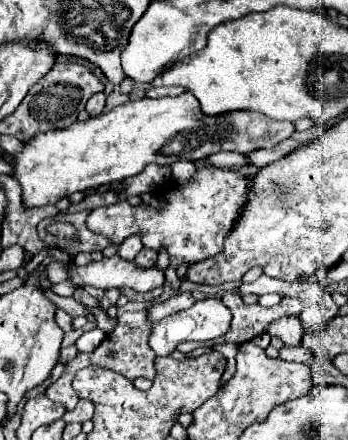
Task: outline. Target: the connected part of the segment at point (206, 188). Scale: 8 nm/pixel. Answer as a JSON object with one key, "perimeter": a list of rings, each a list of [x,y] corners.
{"perimeter":[[[199,166],[193,180],[177,184],[171,190],[159,192],[159,208],[151,204],[131,206],[127,200],[119,200],[113,206],[95,208],[87,216],[87,228],[95,234],[103,234],[111,244],[119,246],[125,238],[139,234],[143,246],[159,252],[167,250],[169,266],[177,270],[181,264],[195,264],[223,252],[223,242],[231,234],[243,202],[247,202],[251,178],[231,168]]]}

